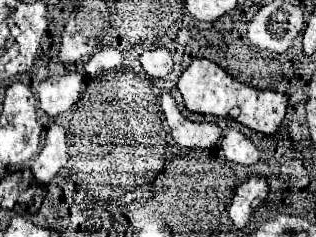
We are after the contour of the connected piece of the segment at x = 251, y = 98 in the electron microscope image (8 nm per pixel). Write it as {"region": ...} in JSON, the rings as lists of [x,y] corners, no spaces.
{"region":[[[205,58],[191,62],[191,66],[179,76],[177,88],[183,94],[187,110],[197,112],[197,114],[233,118],[261,134],[273,134],[279,128],[279,124],[285,118],[285,108],[289,102],[287,94],[281,94],[277,90],[257,90],[253,86],[247,86],[235,80],[233,76],[229,76],[221,66]]]}

